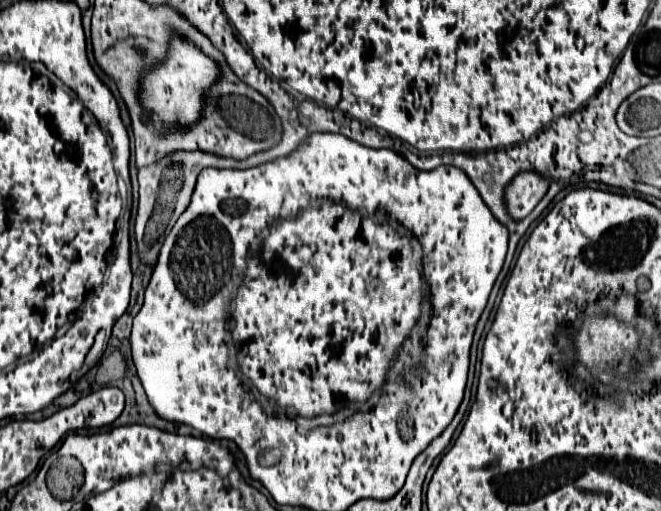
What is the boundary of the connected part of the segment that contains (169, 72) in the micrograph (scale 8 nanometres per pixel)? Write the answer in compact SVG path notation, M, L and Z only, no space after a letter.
M173 36L167 60L155 72L145 74L141 88L141 102L145 104L145 108L153 110L153 124L161 130L169 124L193 124L201 116L203 96L217 74L217 64L211 58L201 54L201 50L191 42L185 42L185 38Z

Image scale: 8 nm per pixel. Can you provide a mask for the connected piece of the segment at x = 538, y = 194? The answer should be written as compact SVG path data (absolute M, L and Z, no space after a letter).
M519 174L513 178L513 186L509 186L505 192L507 208L513 218L525 218L543 196L545 178L537 178L537 174Z

